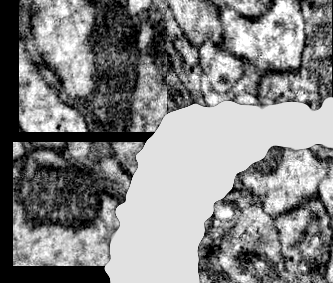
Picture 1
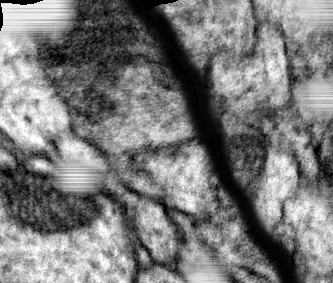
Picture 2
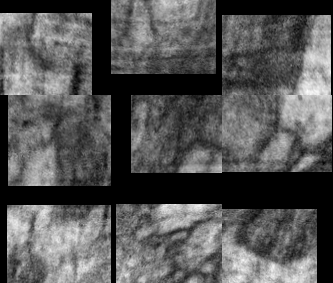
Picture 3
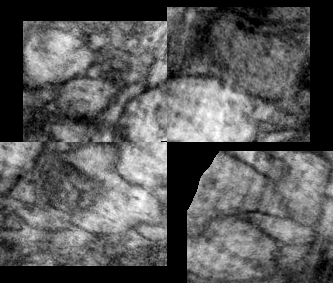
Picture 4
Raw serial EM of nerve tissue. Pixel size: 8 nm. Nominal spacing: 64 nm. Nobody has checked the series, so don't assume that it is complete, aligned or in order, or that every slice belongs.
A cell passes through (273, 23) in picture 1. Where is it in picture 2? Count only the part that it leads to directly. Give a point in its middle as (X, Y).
(258, 80)

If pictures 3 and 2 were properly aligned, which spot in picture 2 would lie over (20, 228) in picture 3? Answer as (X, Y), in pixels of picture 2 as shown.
(292, 219)

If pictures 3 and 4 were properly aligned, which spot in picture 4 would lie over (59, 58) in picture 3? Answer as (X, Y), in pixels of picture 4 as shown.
(314, 178)

